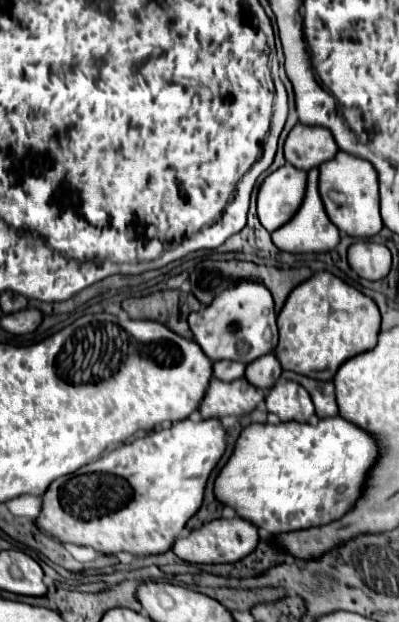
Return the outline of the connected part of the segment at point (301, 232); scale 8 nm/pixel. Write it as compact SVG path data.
M311 169L309 179L307 179L307 193L305 193L305 199L303 199L297 215L293 215L293 219L289 223L285 223L283 227L273 231L273 243L279 251L323 253L323 251L331 251L339 245L339 229L329 221L329 217L323 209L323 201L321 201L319 191L317 191L317 177L319 177L319 171Z

